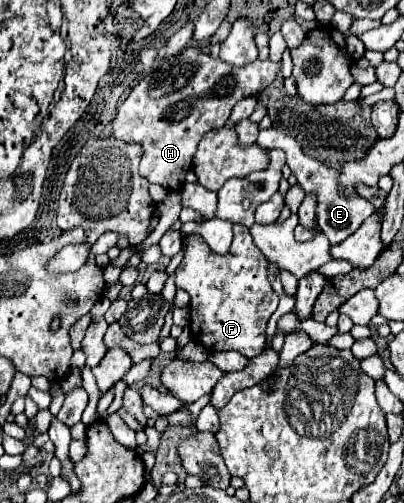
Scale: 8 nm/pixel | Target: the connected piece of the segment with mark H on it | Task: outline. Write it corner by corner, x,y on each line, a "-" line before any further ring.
188,46
180,54
162,60
160,68
156,68
152,74
146,74
140,78
140,82
132,88
128,98
120,104
118,114
112,120
112,136
120,140
138,142
142,146
140,174
148,182
160,184
170,192
180,190
184,186
184,174
192,168
192,156
198,148
200,138
210,130
222,128
236,102
248,96
258,96
276,78
278,68
280,66
272,60
258,60
242,68
226,66
226,62
222,62
220,58
200,52
196,46

